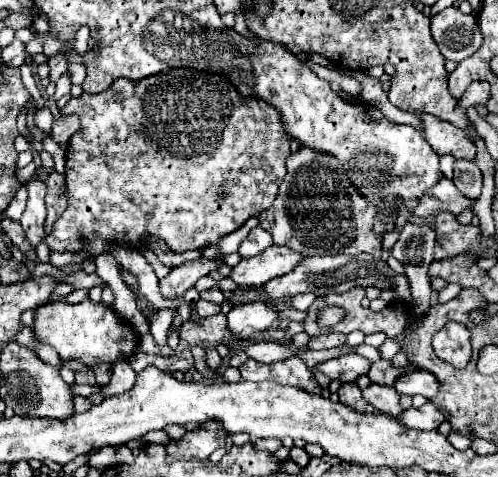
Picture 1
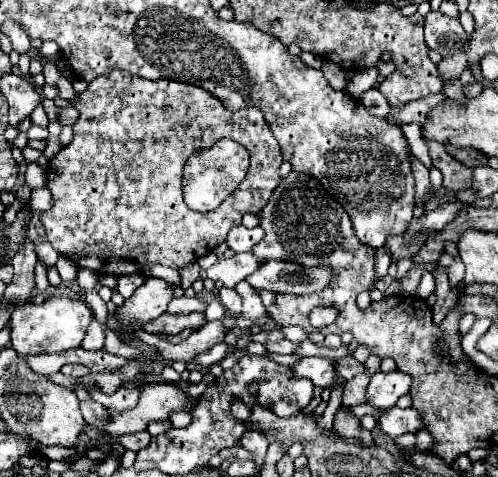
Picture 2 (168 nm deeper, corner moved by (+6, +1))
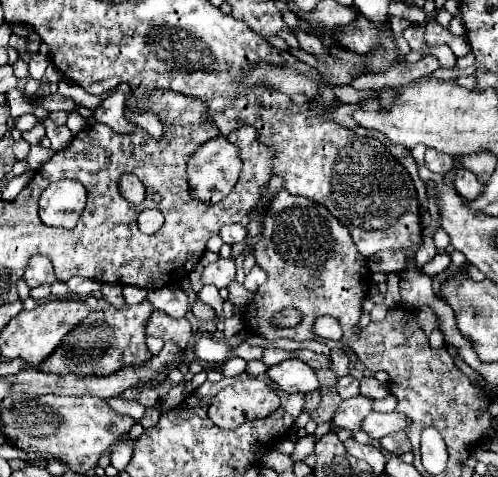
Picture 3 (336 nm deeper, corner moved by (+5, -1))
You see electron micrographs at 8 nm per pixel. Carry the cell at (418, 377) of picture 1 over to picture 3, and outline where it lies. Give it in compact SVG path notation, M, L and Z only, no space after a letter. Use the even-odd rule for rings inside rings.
M362 394L356 398L344 400L340 404L340 408L334 412L334 430L332 432L336 432L338 428L358 432L364 418L372 412L372 404L374 404L374 400L368 396L362 396Z

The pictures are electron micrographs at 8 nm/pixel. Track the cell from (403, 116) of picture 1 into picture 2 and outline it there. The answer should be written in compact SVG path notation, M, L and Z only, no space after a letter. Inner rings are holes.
M427 142L429 144L429 154L433 160L433 166L437 170L441 170L443 174L443 186L447 190L459 192L471 186L471 168L467 168L465 164L457 162L453 156L449 156L445 152L445 146L441 146L439 142Z

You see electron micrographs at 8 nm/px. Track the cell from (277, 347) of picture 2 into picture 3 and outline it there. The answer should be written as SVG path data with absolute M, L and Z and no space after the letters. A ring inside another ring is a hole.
M242 342L240 346L234 348L232 354L234 354L234 356L240 356L240 358L244 358L244 360L254 360L254 358L262 358L262 356L264 356L264 348L260 348L260 346L250 346L250 344Z

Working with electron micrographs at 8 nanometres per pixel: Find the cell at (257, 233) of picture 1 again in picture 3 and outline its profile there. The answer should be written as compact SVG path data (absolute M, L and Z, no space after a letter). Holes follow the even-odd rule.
M228 224L220 230L220 238L226 242L226 244L238 244L242 240L248 238L248 230L242 226L242 224Z

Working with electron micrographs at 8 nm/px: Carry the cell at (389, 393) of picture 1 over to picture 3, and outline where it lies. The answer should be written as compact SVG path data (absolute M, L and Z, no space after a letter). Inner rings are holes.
M344 376L338 380L338 394L342 398L352 398L352 396L358 396L360 394L360 388L358 388L358 380L354 376Z

